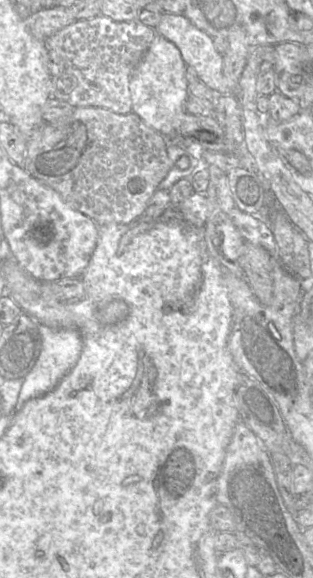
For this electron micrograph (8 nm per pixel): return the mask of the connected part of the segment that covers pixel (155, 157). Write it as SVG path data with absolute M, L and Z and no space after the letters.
M76 107L72 114L41 123L26 141L23 168L35 179L55 190L61 199L93 219L98 226L129 224L144 212L159 183L171 169L167 139L146 125L135 113L117 114L101 107Z

